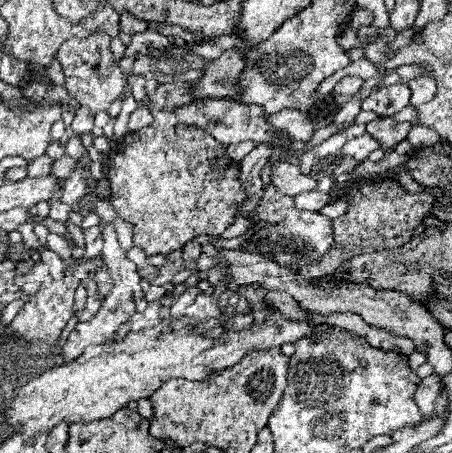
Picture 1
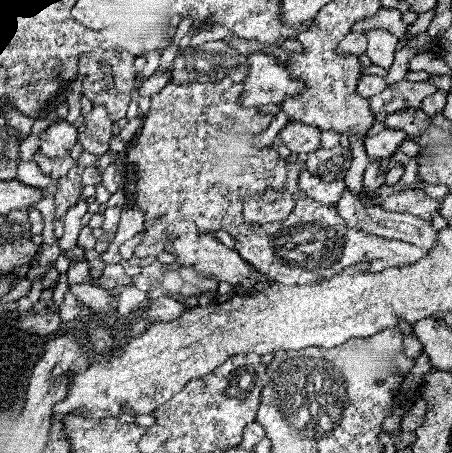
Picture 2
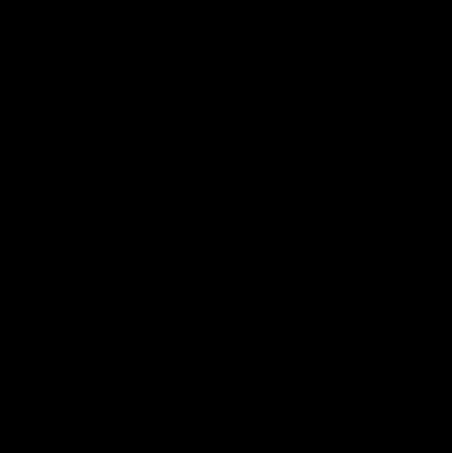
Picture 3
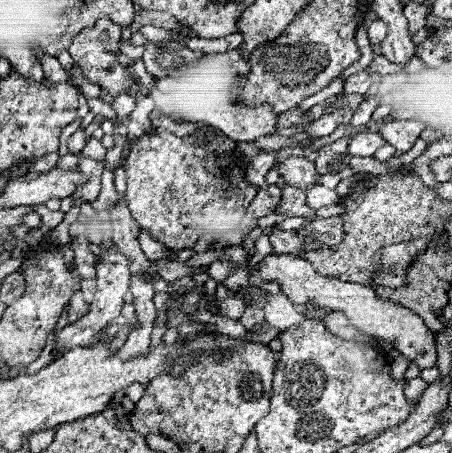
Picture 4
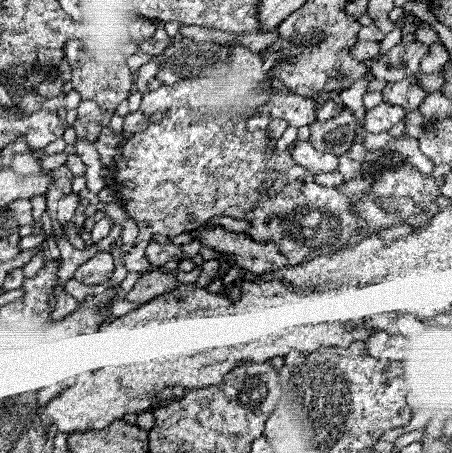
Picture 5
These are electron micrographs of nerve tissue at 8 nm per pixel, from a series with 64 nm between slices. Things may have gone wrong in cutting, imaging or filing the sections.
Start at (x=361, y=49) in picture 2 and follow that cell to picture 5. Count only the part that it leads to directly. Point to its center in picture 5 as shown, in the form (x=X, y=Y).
(x=358, y=5)

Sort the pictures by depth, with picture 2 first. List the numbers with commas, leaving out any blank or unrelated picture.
2, 5, 1, 4

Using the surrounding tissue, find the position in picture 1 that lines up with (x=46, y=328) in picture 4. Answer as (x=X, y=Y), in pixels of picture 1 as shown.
(x=60, y=326)

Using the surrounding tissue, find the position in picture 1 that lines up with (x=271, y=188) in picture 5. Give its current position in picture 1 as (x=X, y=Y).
(x=256, y=213)

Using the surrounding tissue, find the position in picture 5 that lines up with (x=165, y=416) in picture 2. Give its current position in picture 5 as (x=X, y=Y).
(x=172, y=419)

